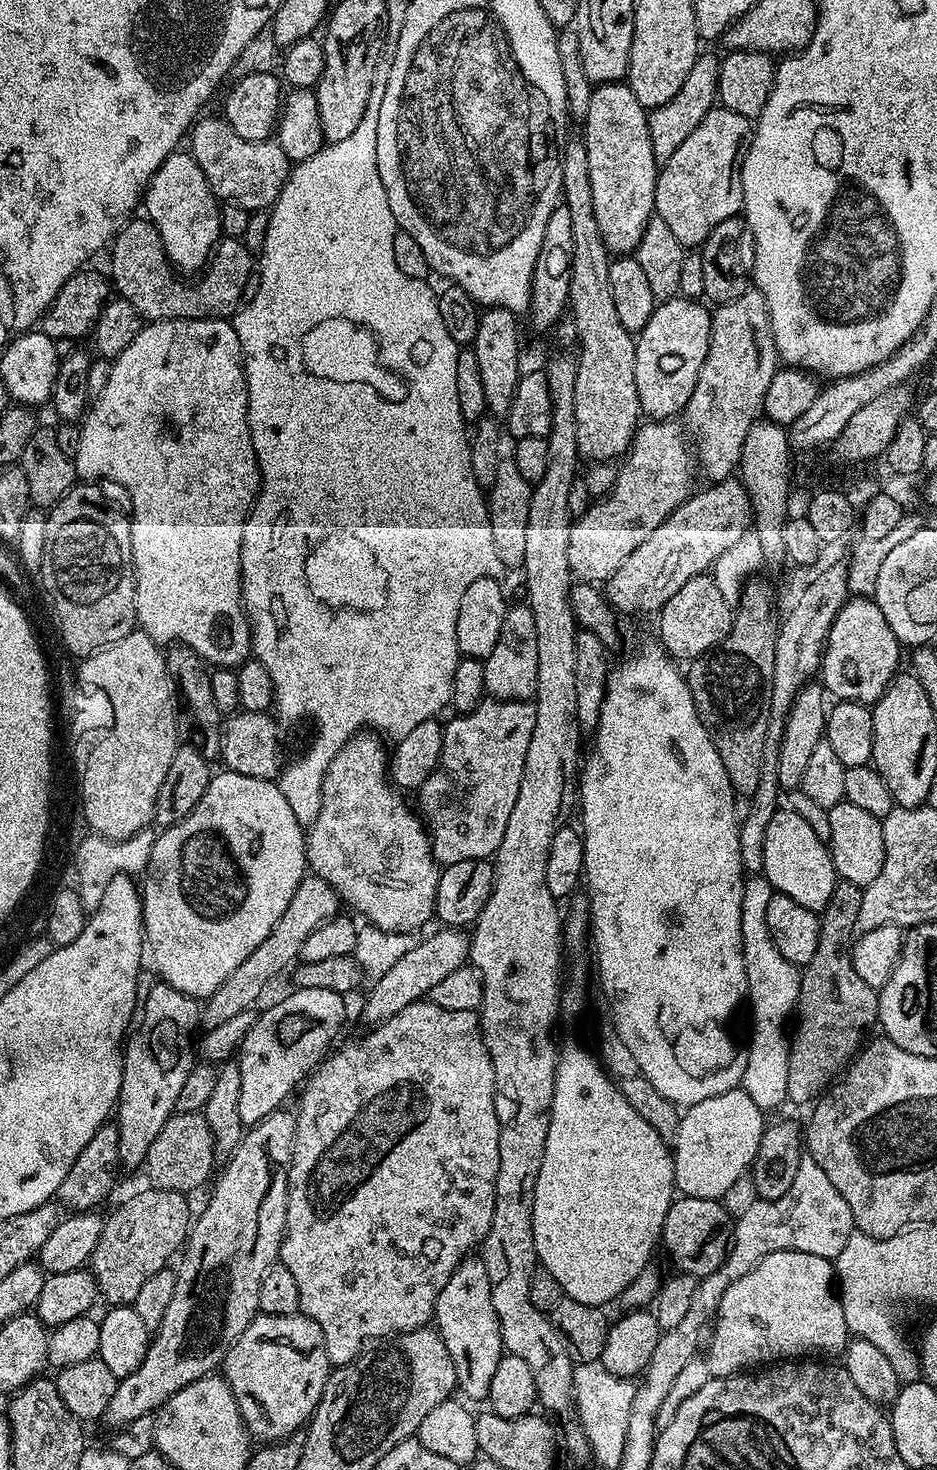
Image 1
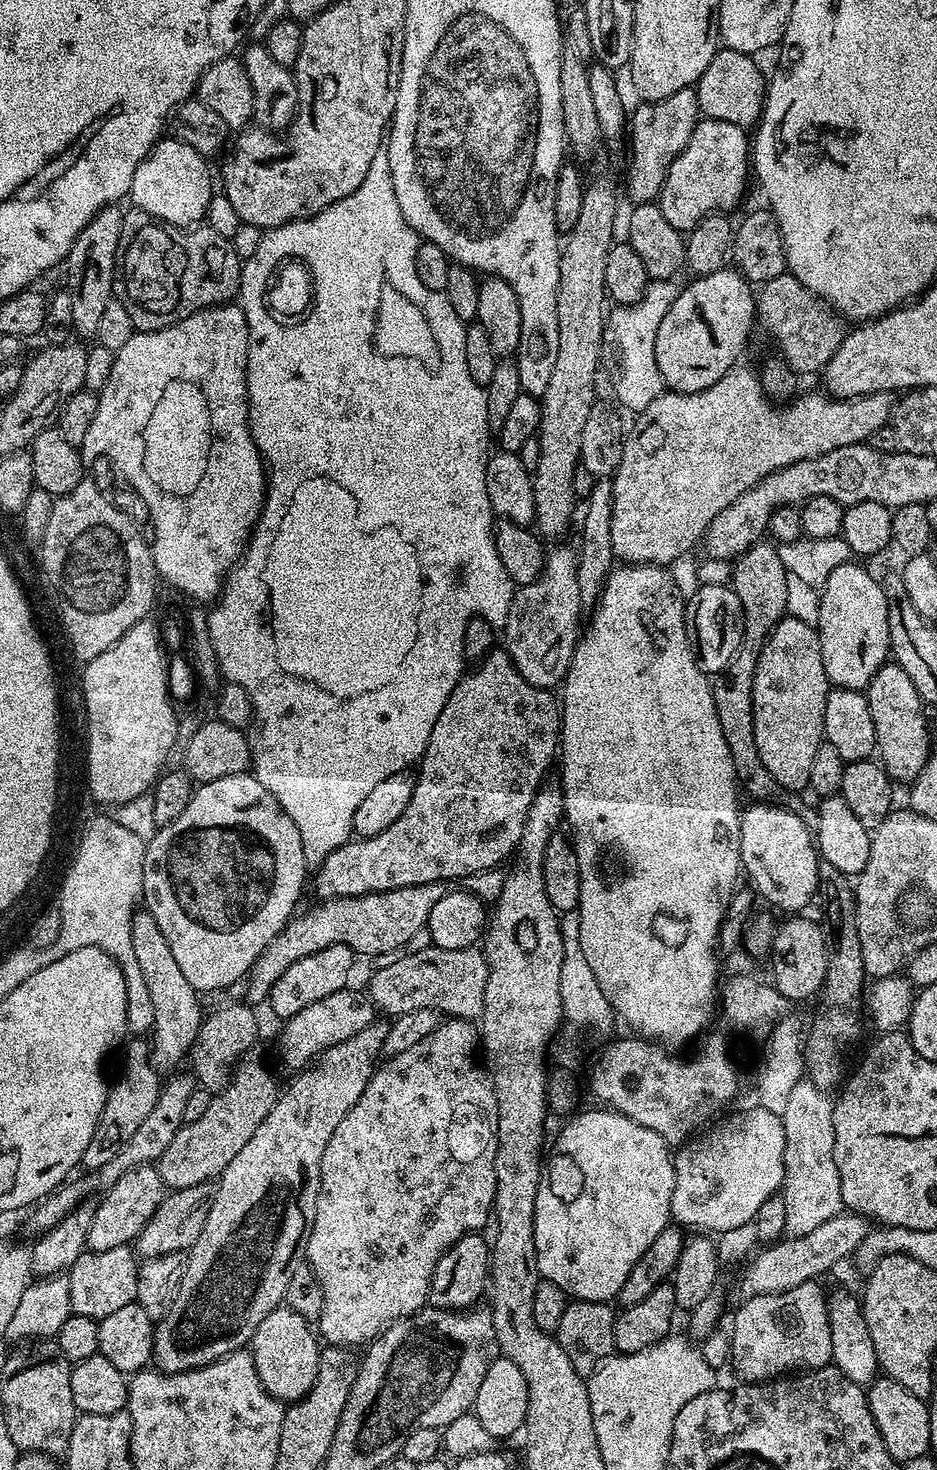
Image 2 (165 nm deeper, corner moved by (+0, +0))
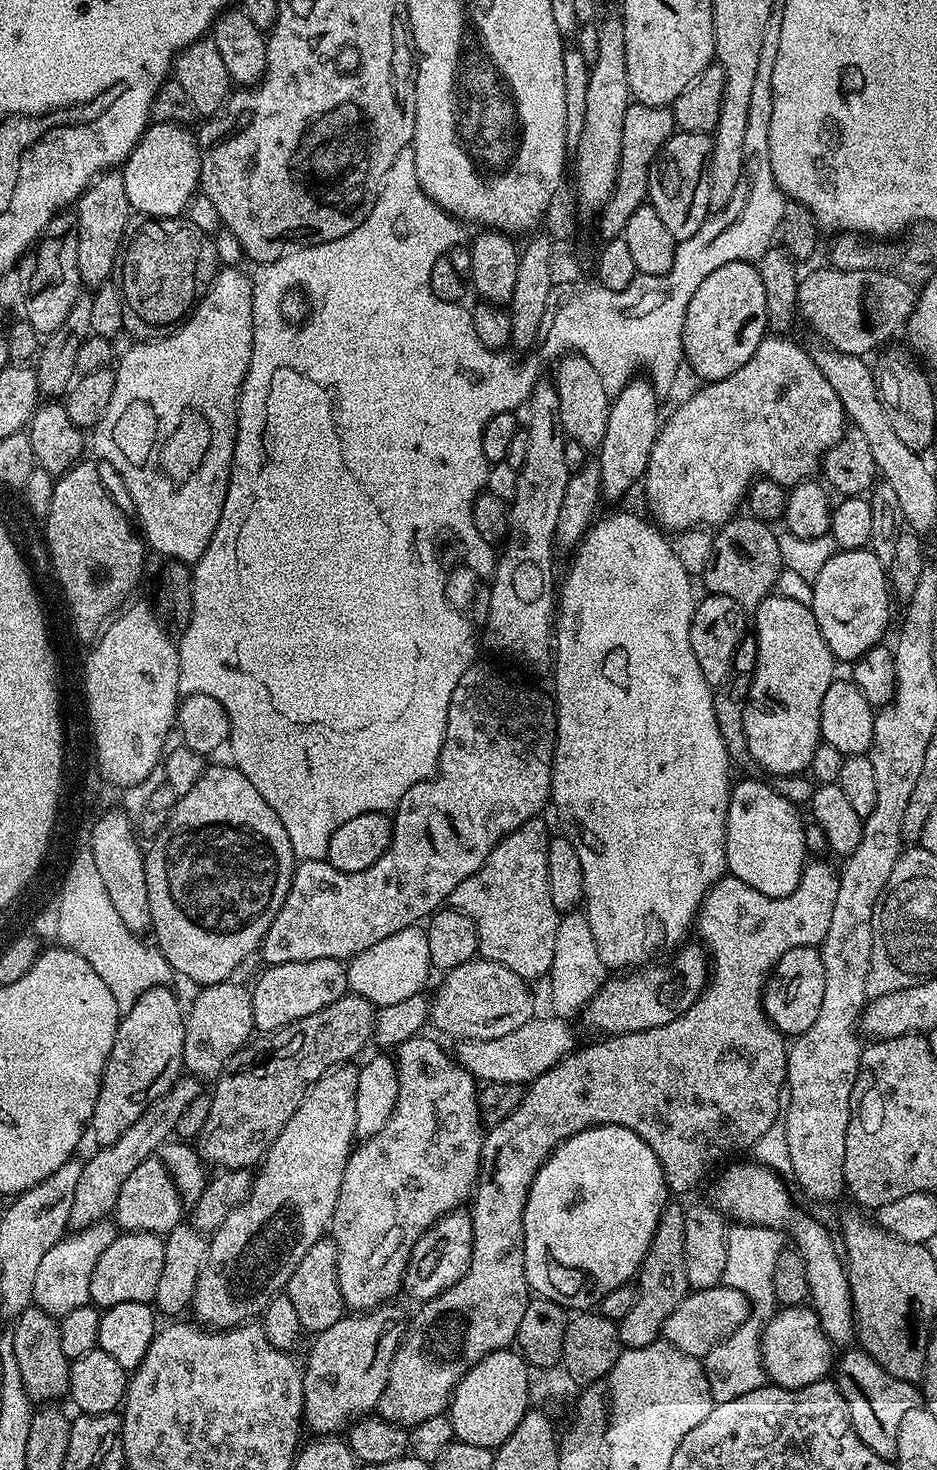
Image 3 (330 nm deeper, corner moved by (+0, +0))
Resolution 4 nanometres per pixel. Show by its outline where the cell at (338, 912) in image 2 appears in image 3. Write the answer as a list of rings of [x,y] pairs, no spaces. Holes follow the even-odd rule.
[[[540,818],[528,820],[497,842],[480,869],[458,882],[447,899],[451,907],[465,912],[474,922],[483,959],[498,962],[529,982],[548,975],[554,962],[554,938],[561,917],[550,898],[550,831],[542,821]]]

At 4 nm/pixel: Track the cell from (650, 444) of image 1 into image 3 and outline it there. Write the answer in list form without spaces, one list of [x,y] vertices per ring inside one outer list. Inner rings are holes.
[[[780,334],[765,335],[763,342],[758,346],[758,350],[754,350],[750,362],[746,362],[746,366],[734,370],[734,374],[730,374],[726,378],[705,383],[700,386],[704,388],[698,389],[689,400],[682,401],[669,416],[667,413],[666,419],[660,425],[660,431],[656,433],[656,441],[650,450],[650,462],[642,481],[644,496],[648,499],[649,510],[652,511],[653,517],[651,516],[651,519],[661,529],[683,530],[690,529],[693,526],[713,526],[712,524],[723,526],[741,511],[748,489],[757,480],[761,478],[773,480],[785,486],[803,484],[805,480],[817,475],[825,454],[842,439],[846,431],[846,413],[838,394],[834,394],[834,386],[830,386],[830,382],[826,380],[822,370],[814,362],[811,351],[807,347],[803,348],[802,345],[795,344],[794,341],[788,339],[792,338],[785,338]]]

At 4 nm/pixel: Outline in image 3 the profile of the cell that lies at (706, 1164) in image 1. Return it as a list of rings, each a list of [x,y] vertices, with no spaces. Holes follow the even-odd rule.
[[[759,1162],[731,1164],[729,1163],[715,1177],[717,1180],[712,1188],[711,1203],[719,1208],[725,1217],[732,1219],[733,1216],[733,1221],[757,1224],[759,1228],[783,1230],[790,1240],[792,1235],[792,1240],[796,1243],[793,1244],[795,1251],[799,1252],[800,1257],[806,1262],[808,1300],[822,1330],[833,1345],[848,1344],[851,1340],[853,1343],[857,1339],[856,1316],[852,1312],[852,1291],[848,1281],[848,1269],[842,1259],[837,1241],[836,1244],[832,1241],[831,1234],[814,1217],[807,1216],[806,1213],[796,1209],[796,1204],[792,1201],[783,1178],[776,1173],[779,1171]]]

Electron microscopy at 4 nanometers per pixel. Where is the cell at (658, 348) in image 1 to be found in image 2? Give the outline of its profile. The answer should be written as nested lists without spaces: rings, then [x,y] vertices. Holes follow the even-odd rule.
[[[731,267],[685,283],[658,326],[658,338],[654,338],[654,358],[665,389],[689,393],[714,386],[718,378],[737,367],[736,359],[743,354],[756,319],[753,285]]]

